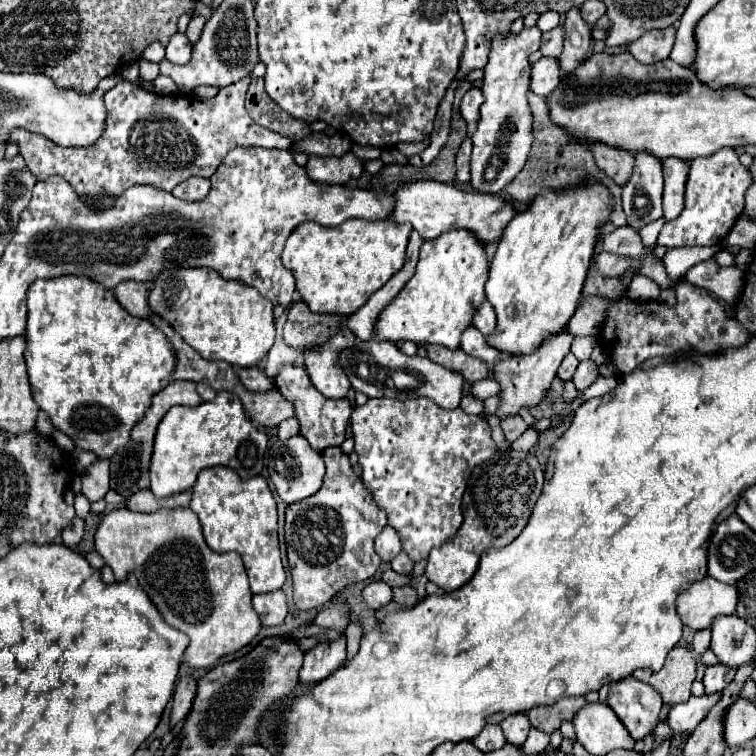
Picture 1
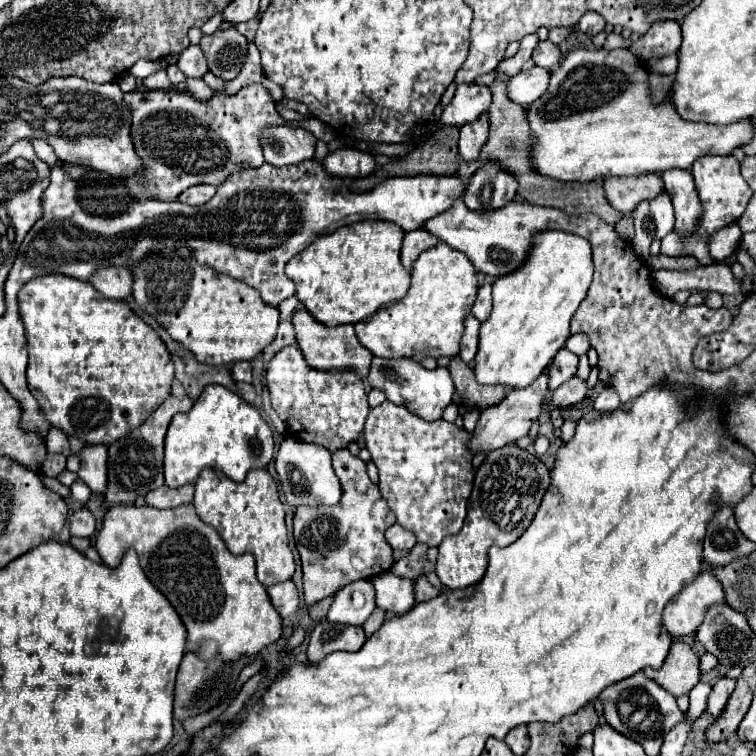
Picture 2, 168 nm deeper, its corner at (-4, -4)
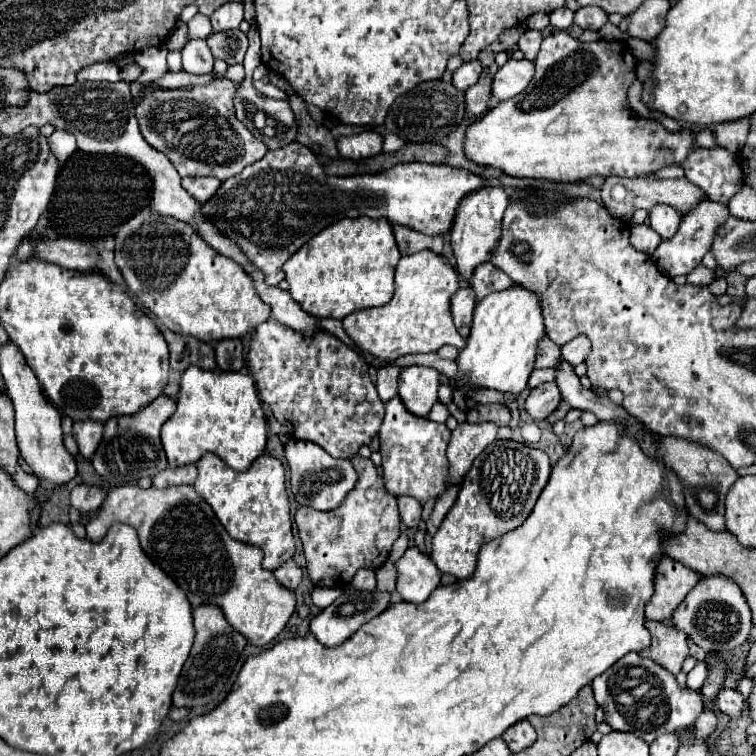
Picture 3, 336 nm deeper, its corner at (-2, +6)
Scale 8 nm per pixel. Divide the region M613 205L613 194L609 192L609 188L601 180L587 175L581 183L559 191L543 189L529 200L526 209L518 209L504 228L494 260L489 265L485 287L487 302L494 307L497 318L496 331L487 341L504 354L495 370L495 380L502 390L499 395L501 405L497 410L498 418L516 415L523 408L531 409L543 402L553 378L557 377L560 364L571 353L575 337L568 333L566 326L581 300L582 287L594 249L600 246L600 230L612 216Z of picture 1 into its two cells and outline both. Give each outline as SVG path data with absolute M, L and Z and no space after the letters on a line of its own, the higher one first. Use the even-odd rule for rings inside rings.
M587 175L581 183L559 191L543 189L529 200L526 209L518 209L504 228L494 260L489 265L485 293L497 318L496 331L487 339L490 346L507 355L530 354L547 336L566 328L581 300L594 249L600 246L600 230L612 216L613 205L609 188L601 180Z
M563 328L561 332L547 336L530 354L504 354L501 363L497 364L495 370L495 380L502 390L499 395L501 405L497 410L498 418L504 419L509 415L516 415L523 408L531 409L531 407L536 407L543 402L553 378L557 377L560 364L562 364L564 357L571 353L574 339L574 335L568 333L567 328Z

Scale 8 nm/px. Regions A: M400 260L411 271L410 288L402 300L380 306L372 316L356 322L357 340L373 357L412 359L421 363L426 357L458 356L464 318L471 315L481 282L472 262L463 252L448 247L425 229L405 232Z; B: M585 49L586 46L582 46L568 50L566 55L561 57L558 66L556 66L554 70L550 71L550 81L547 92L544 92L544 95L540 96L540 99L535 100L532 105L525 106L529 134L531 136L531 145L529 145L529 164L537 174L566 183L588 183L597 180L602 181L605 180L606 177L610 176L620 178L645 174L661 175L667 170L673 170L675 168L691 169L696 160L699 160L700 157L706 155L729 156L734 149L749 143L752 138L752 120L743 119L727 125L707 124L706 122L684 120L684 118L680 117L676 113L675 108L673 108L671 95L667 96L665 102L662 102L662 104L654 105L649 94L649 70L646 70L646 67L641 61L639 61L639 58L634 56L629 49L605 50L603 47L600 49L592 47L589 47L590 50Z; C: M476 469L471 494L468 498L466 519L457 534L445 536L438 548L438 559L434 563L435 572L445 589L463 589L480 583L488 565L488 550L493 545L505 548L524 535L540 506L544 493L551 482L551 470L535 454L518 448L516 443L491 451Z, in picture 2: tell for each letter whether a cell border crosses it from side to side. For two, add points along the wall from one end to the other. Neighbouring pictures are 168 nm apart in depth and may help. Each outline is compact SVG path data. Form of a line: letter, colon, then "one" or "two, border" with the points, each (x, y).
A: two, border (441, 241), (433, 247), (426, 249), (412, 263), (411, 270)
B: one
C: one

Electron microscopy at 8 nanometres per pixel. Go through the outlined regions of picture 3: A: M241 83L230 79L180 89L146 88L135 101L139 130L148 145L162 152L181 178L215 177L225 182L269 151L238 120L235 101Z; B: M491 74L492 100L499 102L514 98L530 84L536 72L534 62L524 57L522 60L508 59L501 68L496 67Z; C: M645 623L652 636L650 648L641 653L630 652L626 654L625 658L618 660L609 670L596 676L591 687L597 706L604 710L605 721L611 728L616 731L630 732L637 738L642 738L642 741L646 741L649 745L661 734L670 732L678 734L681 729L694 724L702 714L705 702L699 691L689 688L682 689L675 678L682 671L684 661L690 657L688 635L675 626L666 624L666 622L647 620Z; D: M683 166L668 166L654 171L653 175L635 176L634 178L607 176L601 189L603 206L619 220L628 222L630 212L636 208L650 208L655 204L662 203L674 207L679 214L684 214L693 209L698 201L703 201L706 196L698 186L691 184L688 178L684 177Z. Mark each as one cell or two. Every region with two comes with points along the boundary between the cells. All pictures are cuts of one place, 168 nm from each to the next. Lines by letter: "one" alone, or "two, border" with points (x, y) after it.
A: one
B: one
C: two, border (640, 654), (651, 658), (675, 676)
D: two, border (652, 175), (659, 178), (683, 177)

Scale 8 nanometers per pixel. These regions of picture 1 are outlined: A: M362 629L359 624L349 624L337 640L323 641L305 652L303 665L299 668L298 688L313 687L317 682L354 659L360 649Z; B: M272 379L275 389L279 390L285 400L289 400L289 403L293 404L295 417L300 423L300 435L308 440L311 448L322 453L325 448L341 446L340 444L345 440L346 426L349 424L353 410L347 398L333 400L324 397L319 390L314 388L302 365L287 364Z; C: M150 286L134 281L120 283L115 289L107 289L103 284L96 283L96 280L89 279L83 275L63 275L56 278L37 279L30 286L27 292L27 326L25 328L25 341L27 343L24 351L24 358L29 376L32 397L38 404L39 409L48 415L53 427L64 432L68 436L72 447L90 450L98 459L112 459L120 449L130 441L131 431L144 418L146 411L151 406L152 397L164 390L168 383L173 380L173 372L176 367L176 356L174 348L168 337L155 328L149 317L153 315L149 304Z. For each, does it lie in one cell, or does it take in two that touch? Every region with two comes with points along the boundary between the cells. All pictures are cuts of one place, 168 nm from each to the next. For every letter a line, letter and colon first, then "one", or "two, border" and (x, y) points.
A: two, border (344, 634), (346, 641), (344, 661), (346, 663)
B: one
C: two, border (113, 290), (113, 294), (127, 311), (137, 317), (148, 319)

